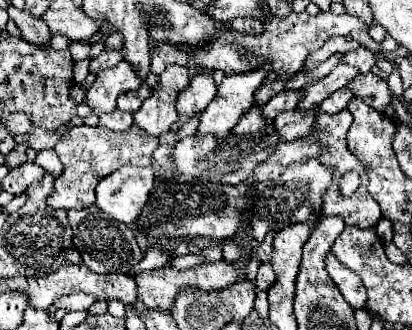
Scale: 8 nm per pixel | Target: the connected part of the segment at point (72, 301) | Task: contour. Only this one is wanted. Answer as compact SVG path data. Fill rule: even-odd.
M81 293L55 299L55 307L67 309L67 311L87 311L93 303L95 303L95 299L89 299L89 295L81 295Z

